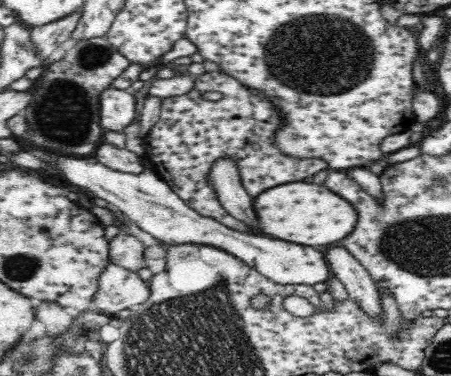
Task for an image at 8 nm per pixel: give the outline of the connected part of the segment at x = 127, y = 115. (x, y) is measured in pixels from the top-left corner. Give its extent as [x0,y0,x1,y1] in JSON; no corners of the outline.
[99,88,136,131]

